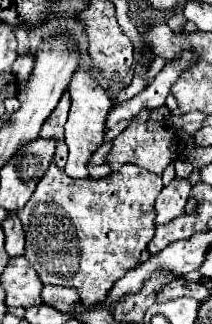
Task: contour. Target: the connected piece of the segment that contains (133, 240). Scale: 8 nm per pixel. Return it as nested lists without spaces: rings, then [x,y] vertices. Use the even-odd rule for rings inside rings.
[[[52,163],[38,183],[32,199],[26,207],[22,207],[22,211],[18,211],[26,233],[24,257],[32,263],[44,285],[74,287],[86,307],[98,305],[106,299],[114,283],[138,265],[140,253],[154,237],[154,201],[160,191],[162,177],[136,165],[124,165],[118,173],[110,173],[104,179],[90,180],[70,179]]]

